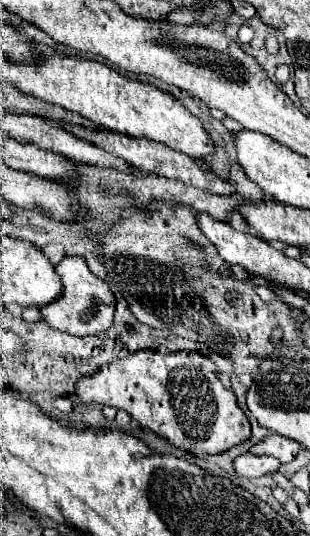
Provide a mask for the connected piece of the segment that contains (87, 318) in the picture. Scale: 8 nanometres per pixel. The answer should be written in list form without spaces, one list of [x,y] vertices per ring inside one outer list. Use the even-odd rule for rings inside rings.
[[[64,257],[54,267],[54,271],[62,281],[62,295],[60,299],[54,299],[52,303],[40,307],[42,319],[50,327],[72,335],[96,335],[106,331],[112,325],[114,309],[116,309],[116,299],[114,299],[114,293],[108,289],[108,285],[90,273],[82,257]]]

